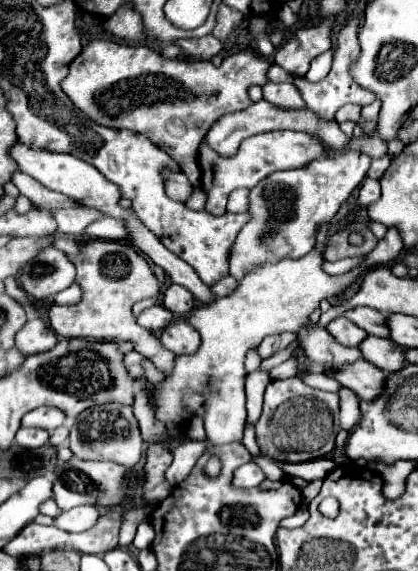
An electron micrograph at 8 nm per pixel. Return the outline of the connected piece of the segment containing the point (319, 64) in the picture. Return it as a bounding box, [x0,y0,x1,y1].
[305,51,333,83]

